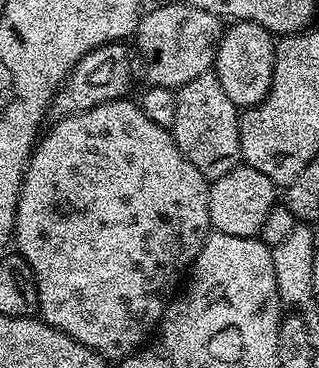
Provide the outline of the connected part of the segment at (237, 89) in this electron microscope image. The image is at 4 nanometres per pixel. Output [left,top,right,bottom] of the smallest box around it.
[214,21,277,108]

